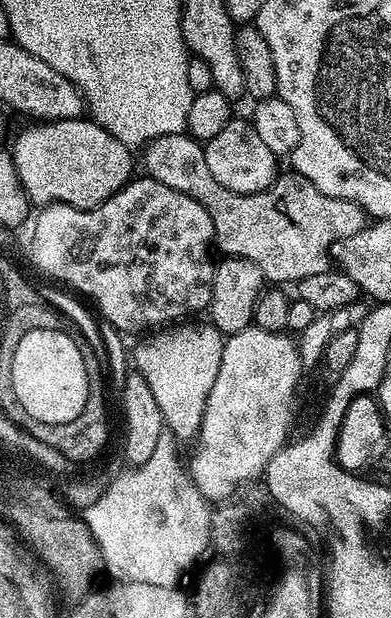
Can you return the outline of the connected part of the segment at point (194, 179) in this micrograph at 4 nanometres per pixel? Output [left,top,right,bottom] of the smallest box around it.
[141,132,365,286]

